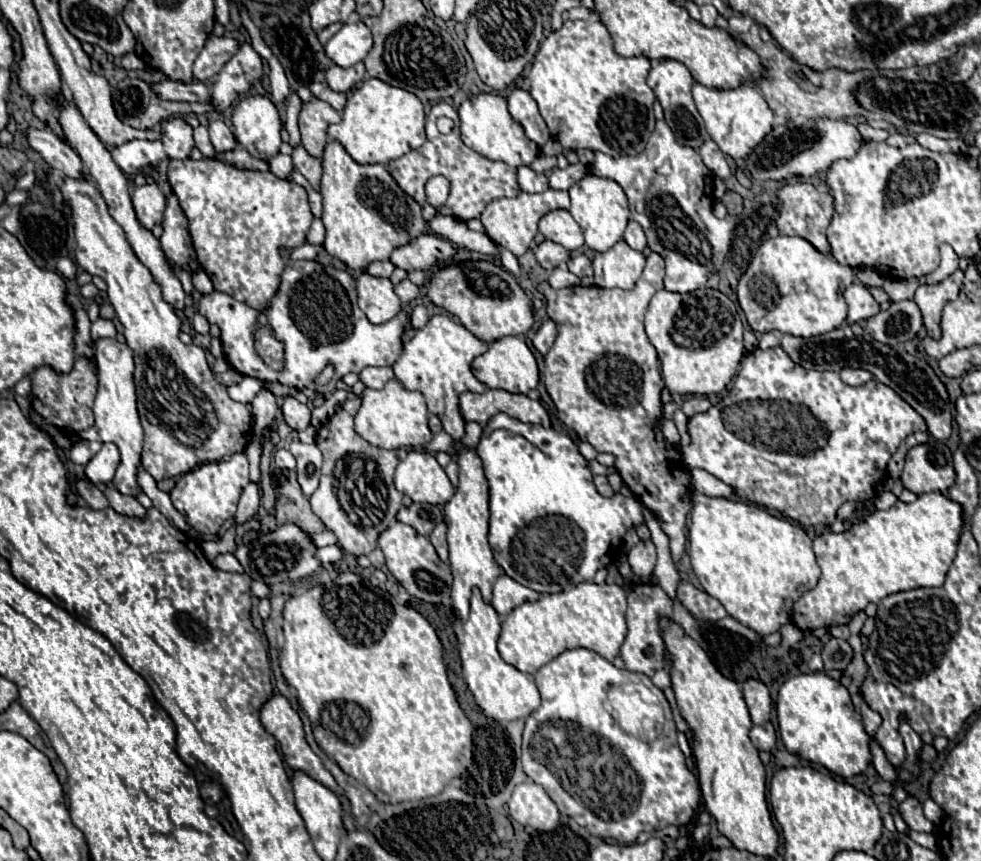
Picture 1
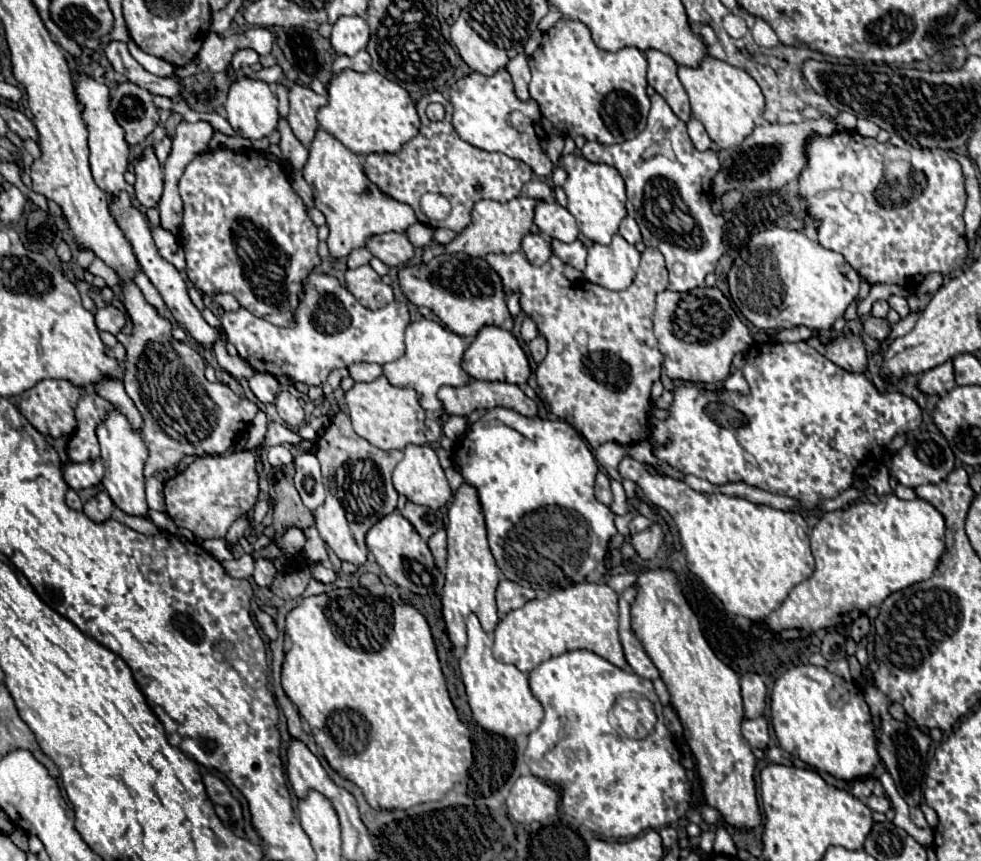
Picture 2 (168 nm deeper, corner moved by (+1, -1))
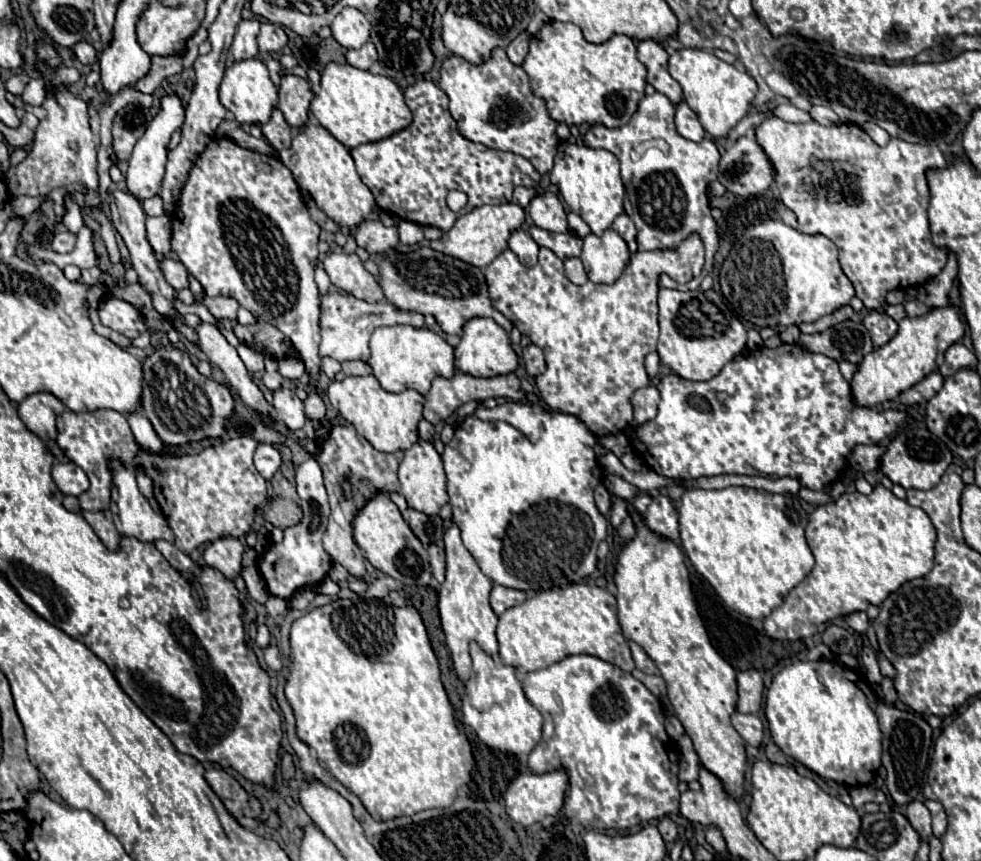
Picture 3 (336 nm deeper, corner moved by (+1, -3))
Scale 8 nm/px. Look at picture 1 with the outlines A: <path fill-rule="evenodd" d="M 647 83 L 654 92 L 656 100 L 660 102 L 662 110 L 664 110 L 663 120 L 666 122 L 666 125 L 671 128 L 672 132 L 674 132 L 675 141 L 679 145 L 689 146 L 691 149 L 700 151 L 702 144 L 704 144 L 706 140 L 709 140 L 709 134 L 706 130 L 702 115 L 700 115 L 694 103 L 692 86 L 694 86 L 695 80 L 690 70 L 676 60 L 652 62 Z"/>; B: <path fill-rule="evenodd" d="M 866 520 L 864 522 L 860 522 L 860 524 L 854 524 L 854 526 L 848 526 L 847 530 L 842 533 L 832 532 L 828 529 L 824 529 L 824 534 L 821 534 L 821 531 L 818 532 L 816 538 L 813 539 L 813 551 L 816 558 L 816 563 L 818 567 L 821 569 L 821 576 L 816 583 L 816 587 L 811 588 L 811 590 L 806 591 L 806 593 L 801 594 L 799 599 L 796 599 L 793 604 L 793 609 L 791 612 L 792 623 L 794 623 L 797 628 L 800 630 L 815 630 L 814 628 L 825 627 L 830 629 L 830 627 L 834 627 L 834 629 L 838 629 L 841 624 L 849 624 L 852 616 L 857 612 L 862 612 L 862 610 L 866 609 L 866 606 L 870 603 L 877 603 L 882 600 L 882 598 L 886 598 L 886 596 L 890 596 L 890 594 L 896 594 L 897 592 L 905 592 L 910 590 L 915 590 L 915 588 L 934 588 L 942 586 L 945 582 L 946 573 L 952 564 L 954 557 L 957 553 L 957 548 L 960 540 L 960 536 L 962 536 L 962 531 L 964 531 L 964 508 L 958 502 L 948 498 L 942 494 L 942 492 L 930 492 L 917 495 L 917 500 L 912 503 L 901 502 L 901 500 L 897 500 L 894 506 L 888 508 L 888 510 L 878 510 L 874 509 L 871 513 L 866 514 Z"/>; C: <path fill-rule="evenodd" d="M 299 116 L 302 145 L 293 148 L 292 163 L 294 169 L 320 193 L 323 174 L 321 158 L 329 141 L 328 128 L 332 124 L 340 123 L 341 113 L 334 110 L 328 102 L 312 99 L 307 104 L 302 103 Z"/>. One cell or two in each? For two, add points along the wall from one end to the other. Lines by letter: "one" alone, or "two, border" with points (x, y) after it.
A: one
B: one
C: two, border (301, 145), (308, 153), (320, 159)

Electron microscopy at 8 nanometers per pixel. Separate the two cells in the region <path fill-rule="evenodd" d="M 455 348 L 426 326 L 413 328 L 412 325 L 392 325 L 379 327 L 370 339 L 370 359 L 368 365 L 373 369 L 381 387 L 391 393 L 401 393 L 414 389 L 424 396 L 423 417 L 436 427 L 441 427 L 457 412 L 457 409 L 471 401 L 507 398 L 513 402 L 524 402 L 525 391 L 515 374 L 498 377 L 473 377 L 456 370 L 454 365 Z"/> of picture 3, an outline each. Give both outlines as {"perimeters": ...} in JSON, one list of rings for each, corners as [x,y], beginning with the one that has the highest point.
{"perimeters":[[[[392,325],[379,327],[371,336],[368,365],[371,365],[372,375],[385,391],[401,393],[414,389],[421,396],[427,396],[434,378],[450,379],[455,375],[454,352],[454,347],[426,326],[413,328],[412,325]]],[[[456,370],[453,378],[444,379],[436,377],[430,385],[430,391],[424,396],[425,404],[423,408],[423,417],[429,423],[436,427],[441,427],[445,422],[449,421],[457,412],[457,409],[471,401],[482,402],[485,399],[495,399],[500,401],[501,398],[507,398],[513,402],[524,402],[525,391],[521,389],[521,382],[515,374],[498,375],[498,377],[473,377]]]]}

